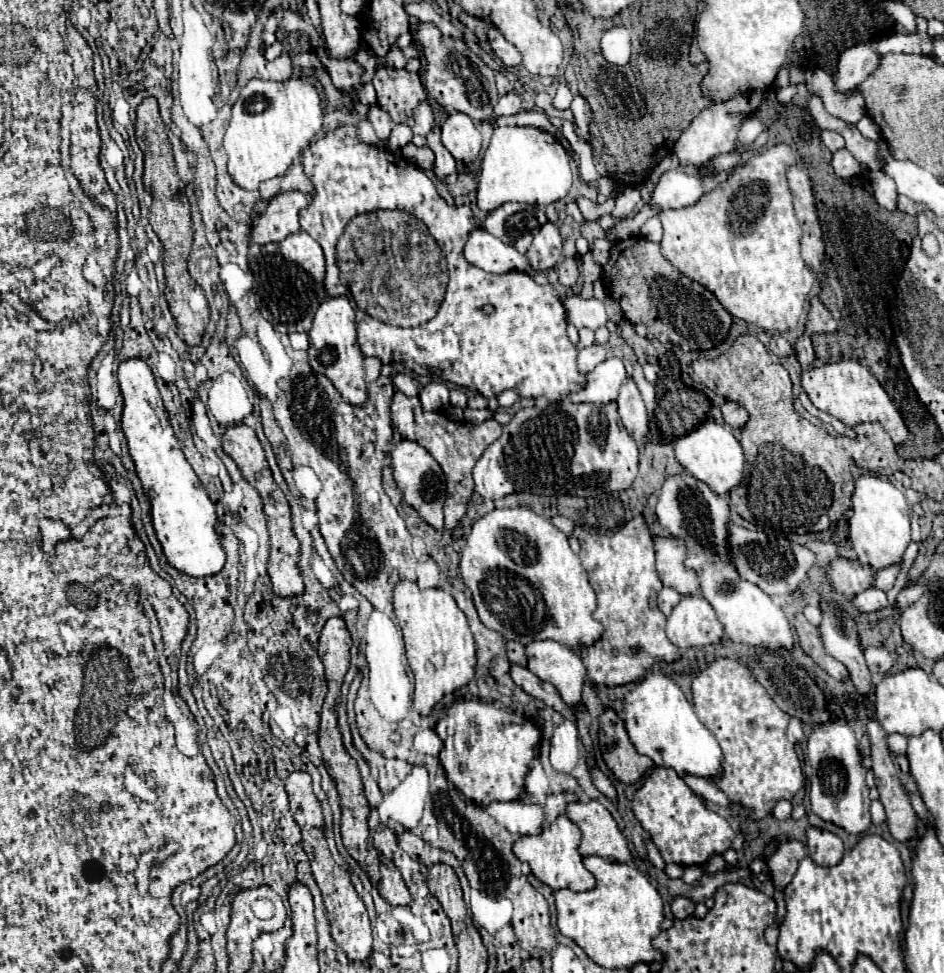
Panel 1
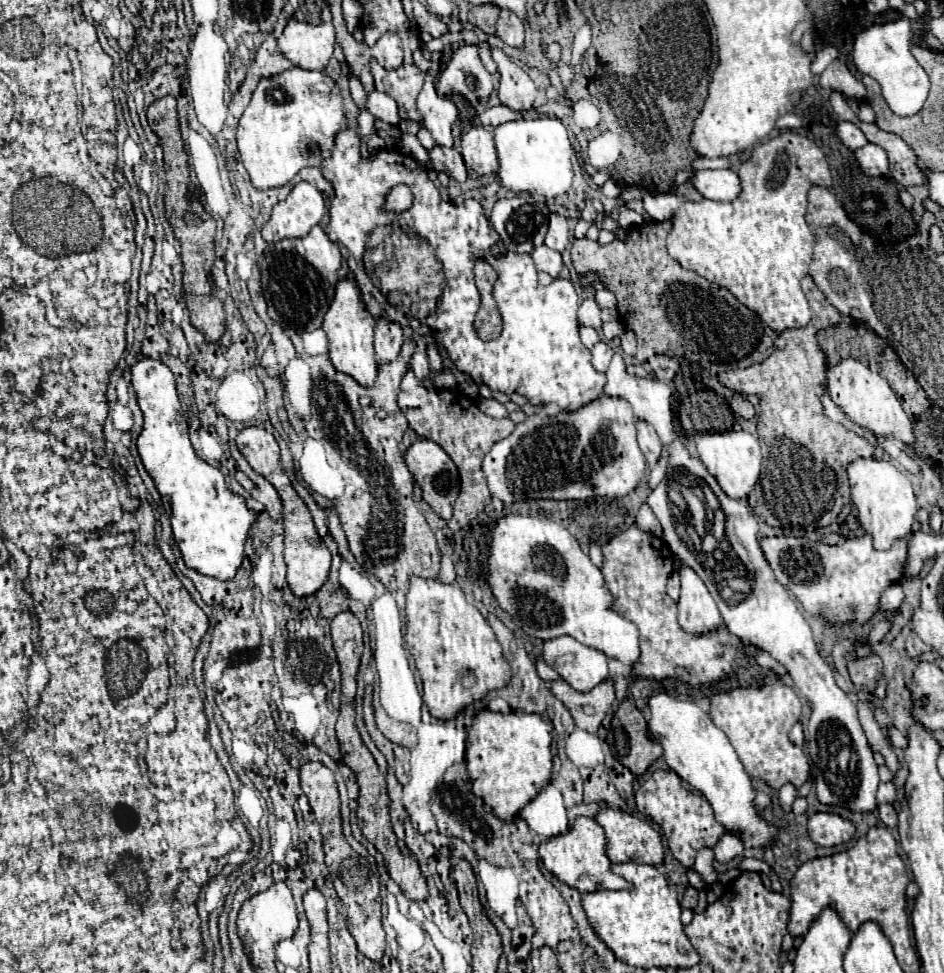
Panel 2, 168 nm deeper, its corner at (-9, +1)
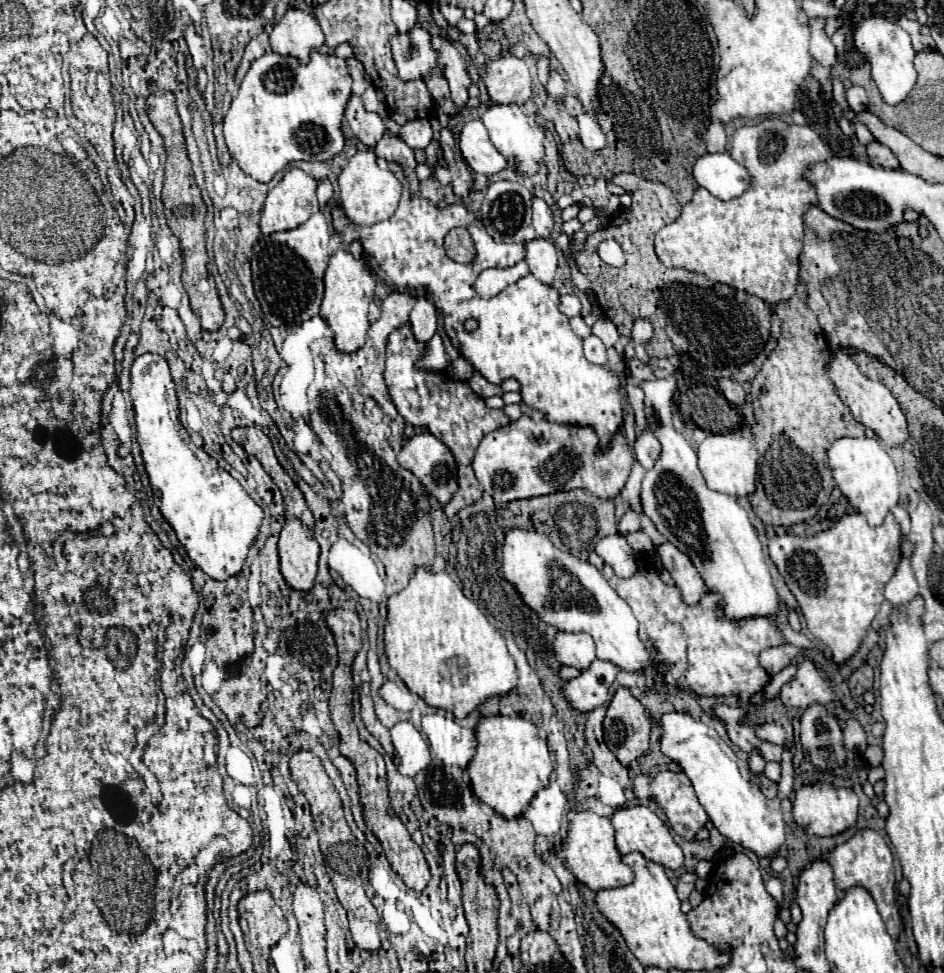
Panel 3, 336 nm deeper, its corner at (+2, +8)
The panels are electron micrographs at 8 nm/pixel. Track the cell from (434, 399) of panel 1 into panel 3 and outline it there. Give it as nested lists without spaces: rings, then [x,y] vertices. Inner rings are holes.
[[[419,297],[415,301],[413,311],[411,311],[409,323],[411,323],[415,339],[427,343],[433,337],[433,333],[437,331],[437,311],[435,311],[435,305],[427,297]]]

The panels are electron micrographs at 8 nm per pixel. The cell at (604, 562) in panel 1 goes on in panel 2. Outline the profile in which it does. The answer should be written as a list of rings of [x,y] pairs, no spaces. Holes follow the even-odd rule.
[[[634,524],[620,536],[614,536],[610,542],[602,544],[602,554],[604,554],[602,574],[606,580],[608,592],[614,596],[614,610],[620,616],[626,616],[626,620],[634,622],[640,632],[640,656],[632,664],[632,670],[630,670],[632,678],[654,678],[654,680],[678,678],[690,686],[710,686],[718,678],[732,674],[736,666],[754,664],[754,660],[750,660],[740,650],[740,640],[734,634],[730,634],[726,628],[718,632],[710,632],[708,636],[692,636],[678,626],[676,602],[670,600],[670,596],[666,594],[666,582],[670,574],[674,572],[674,560],[672,560],[670,548],[666,548],[662,538],[644,532],[638,524]]]

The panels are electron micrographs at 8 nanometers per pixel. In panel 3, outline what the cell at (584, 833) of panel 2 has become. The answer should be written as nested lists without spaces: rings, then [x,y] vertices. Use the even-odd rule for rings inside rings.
[[[579,811],[571,817],[567,839],[563,841],[561,849],[557,849],[557,855],[565,861],[567,869],[577,877],[577,881],[593,891],[623,887],[635,879],[633,869],[629,865],[623,865],[621,861],[621,853],[615,845],[615,829],[611,825],[611,819],[595,815],[591,811]]]

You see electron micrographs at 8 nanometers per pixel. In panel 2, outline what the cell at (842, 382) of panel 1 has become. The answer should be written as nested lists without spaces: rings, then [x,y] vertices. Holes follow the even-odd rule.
[[[842,360],[838,366],[828,368],[828,394],[834,400],[834,404],[838,404],[844,414],[858,426],[872,430],[874,434],[884,434],[884,436],[892,436],[904,444],[914,444],[914,432],[912,432],[912,422],[906,416],[906,412],[902,410],[900,400],[896,398],[894,390],[890,388],[890,384],[878,376],[876,372],[872,372],[868,366],[864,366],[858,360]]]

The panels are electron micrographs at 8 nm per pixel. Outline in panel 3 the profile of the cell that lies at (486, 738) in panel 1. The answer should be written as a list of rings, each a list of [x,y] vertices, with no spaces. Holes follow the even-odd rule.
[[[485,717],[475,731],[477,751],[467,767],[475,795],[505,819],[519,817],[535,793],[549,785],[553,761],[547,751],[547,741],[541,741],[539,729],[525,717]]]

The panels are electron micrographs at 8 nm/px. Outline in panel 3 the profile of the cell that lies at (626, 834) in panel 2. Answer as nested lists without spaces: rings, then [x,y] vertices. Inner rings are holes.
[[[625,807],[625,809],[619,809],[611,817],[611,823],[613,823],[615,831],[617,831],[617,847],[619,847],[619,851],[623,855],[627,855],[631,851],[639,851],[647,859],[665,865],[667,869],[679,869],[679,867],[683,867],[683,851],[675,843],[671,829],[649,807]]]

